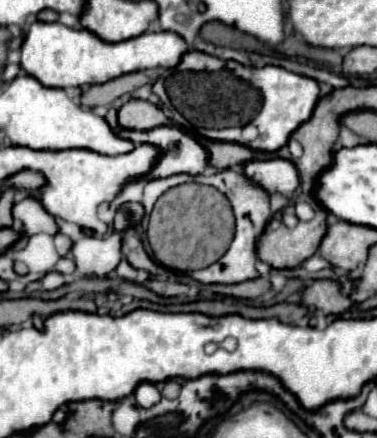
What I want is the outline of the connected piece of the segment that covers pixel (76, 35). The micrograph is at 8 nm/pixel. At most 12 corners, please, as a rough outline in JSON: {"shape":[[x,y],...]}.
{"shape":[[33,22],[21,68],[47,88],[103,84],[175,68],[175,32],[103,42],[89,30]]}

